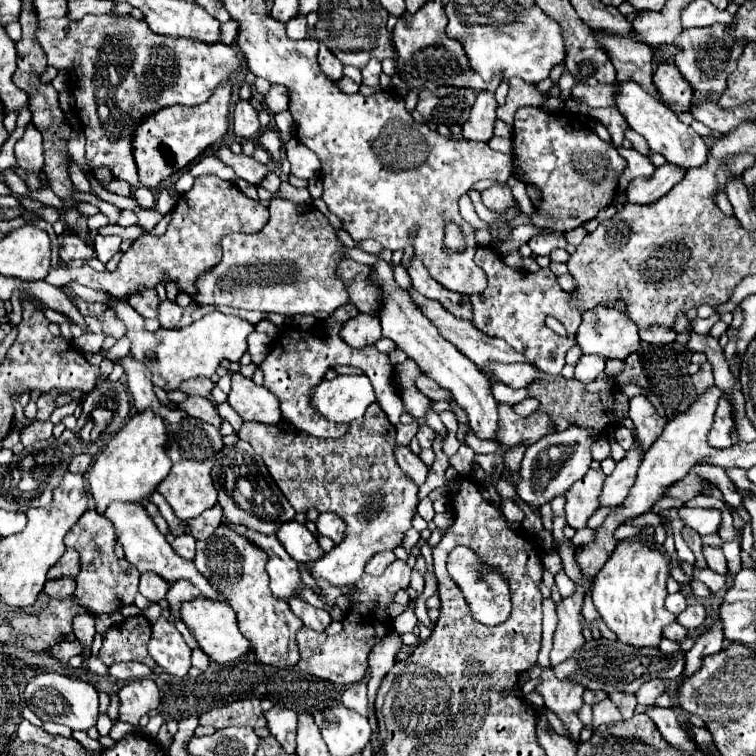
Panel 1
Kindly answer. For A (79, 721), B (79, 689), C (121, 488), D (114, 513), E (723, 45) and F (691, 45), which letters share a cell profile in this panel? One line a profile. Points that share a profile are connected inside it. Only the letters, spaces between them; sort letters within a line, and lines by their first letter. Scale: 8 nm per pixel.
A B
C
D
E F

